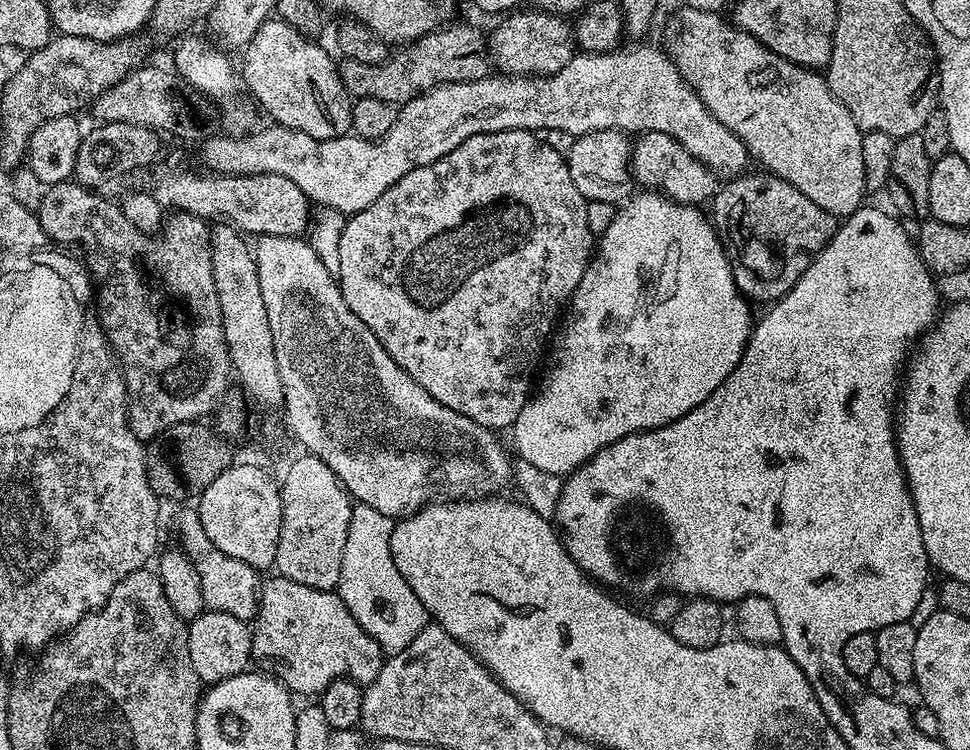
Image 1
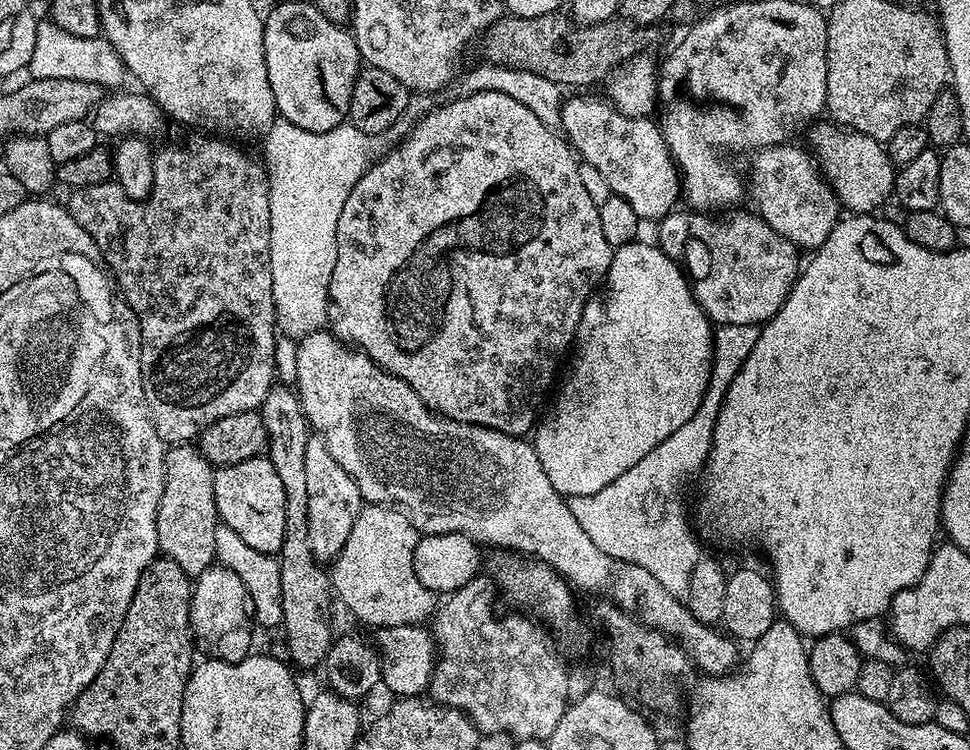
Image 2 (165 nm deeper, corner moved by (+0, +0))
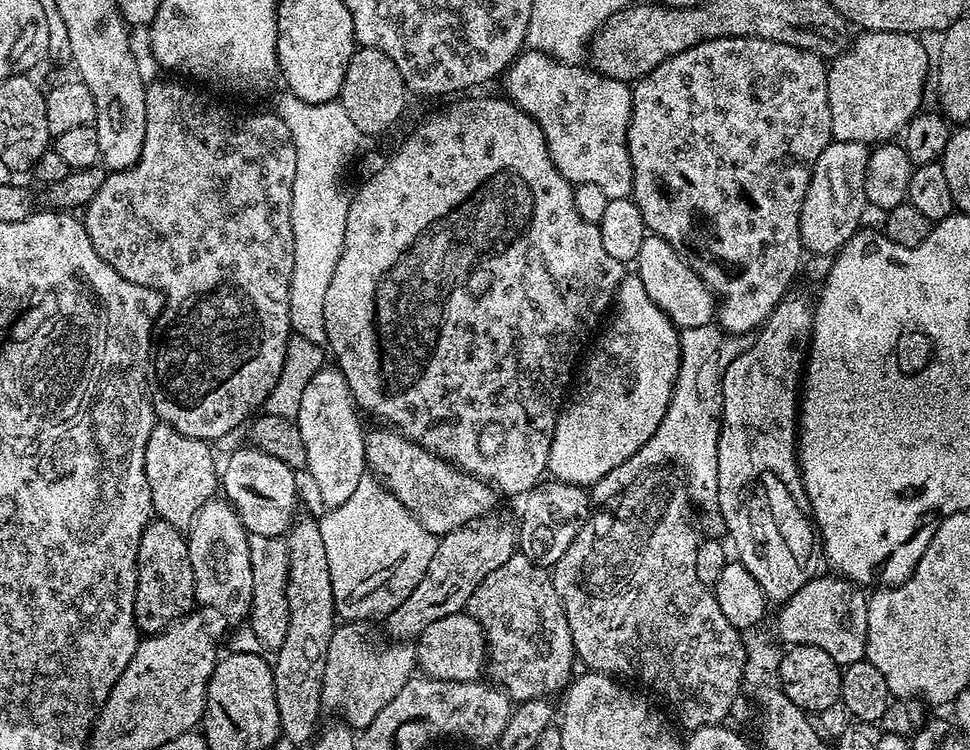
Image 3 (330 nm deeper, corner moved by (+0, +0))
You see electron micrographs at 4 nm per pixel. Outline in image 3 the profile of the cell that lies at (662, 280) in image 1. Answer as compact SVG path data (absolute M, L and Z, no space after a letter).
M625 275L616 291L614 311L607 324L599 333L600 341L599 336L595 341L596 349L587 353L588 361L586 356L579 369L574 391L563 405L554 426L548 472L562 483L591 486L598 482L598 478L606 478L606 474L619 470L622 462L626 462L638 450L642 450L646 442L650 442L654 430L658 430L658 422L662 422L662 414L666 414L670 406L676 385L680 365L680 332L672 319L652 301L650 294L646 294L646 286L642 286L639 276Z

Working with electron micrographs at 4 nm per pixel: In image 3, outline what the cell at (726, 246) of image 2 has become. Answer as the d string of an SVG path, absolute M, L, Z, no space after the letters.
M645 236L642 250L638 250L638 258L634 262L634 272L642 286L646 286L646 294L650 294L652 301L672 319L677 329L713 323L718 312L717 297L705 286L700 275L676 253L674 246L661 236Z

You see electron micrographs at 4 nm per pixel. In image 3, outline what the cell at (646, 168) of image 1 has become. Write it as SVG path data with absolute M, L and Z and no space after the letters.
M523 51L509 64L508 71L503 73L503 95L540 123L540 129L548 143L548 153L554 162L554 166L571 184L574 186L577 184L593 184L594 186L599 186L602 194L606 194L606 198L609 201L627 200L632 195L632 167L630 166L630 154L628 153L628 127L630 126L630 118L632 117L632 88L625 81L604 76L601 72L595 71L591 67L585 66L585 68L579 68L580 66L576 62L561 62L555 56L548 55L547 52Z

